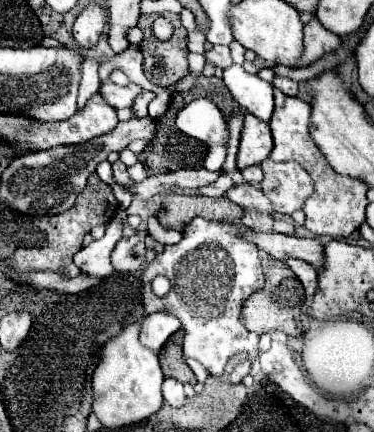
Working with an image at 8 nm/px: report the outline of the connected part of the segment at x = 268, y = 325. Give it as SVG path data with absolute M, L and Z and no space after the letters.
M267 259L263 263L265 271L265 285L263 289L251 293L251 297L245 301L243 311L241 311L241 321L249 331L255 331L259 335L271 333L271 331L283 331L287 335L301 335L299 327L299 315L301 315L301 305L305 301L303 285L295 277L295 273L287 267L285 261L277 259Z

